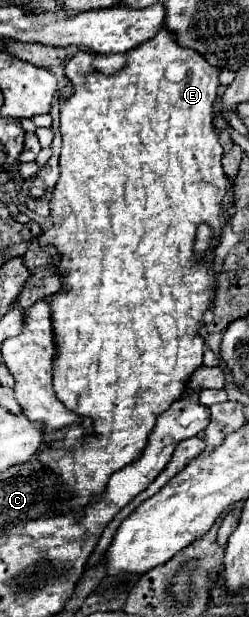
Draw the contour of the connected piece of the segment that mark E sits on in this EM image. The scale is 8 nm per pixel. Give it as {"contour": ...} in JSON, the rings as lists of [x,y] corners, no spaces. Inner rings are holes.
{"contour":[[[161,29],[157,37],[151,41],[135,47],[133,51],[127,53],[129,63],[123,71],[105,77],[101,73],[93,73],[91,63],[93,63],[91,53],[79,51],[65,63],[65,73],[71,79],[71,85],[75,93],[69,99],[61,99],[61,137],[63,137],[63,149],[59,157],[59,167],[61,167],[61,177],[55,185],[53,199],[51,199],[51,221],[53,225],[43,231],[39,237],[39,243],[45,245],[55,245],[57,253],[61,255],[57,269],[63,275],[63,287],[53,295],[51,301],[51,321],[53,321],[53,337],[55,337],[55,361],[53,361],[53,385],[55,385],[55,395],[65,403],[67,409],[75,411],[81,419],[91,419],[93,429],[85,431],[81,423],[63,427],[63,431],[57,431],[55,435],[49,437],[49,449],[41,451],[39,463],[55,473],[63,485],[65,493],[61,495],[63,503],[55,507],[55,513],[73,513],[75,511],[75,521],[83,517],[83,509],[97,501],[97,497],[105,491],[107,479],[119,471],[123,465],[133,463],[133,459],[139,459],[139,453],[143,453],[143,447],[147,445],[147,437],[155,427],[157,417],[171,407],[173,401],[177,401],[183,391],[187,389],[187,379],[193,375],[199,365],[203,365],[203,353],[205,353],[205,341],[199,337],[199,327],[203,323],[203,313],[213,305],[215,299],[215,249],[221,243],[221,231],[225,227],[225,207],[223,207],[223,197],[227,193],[227,183],[229,179],[223,173],[221,167],[221,157],[223,157],[223,147],[219,145],[217,131],[213,129],[213,103],[217,99],[217,89],[219,89],[219,69],[209,65],[199,53],[193,49],[183,49],[175,43],[175,35],[171,35],[167,29]],[[199,223],[207,223],[211,231],[215,231],[215,247],[211,247],[211,255],[207,259],[195,259],[195,231]]]}

